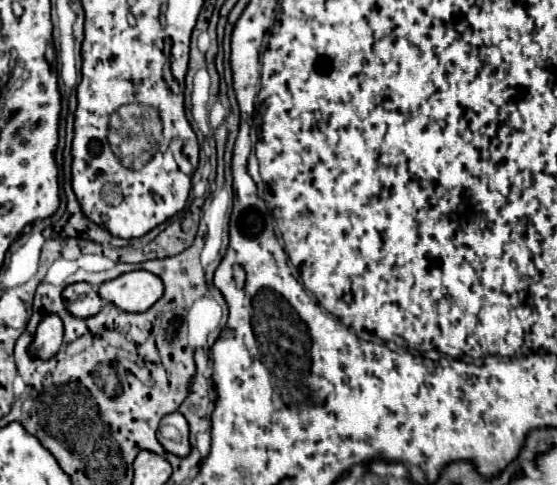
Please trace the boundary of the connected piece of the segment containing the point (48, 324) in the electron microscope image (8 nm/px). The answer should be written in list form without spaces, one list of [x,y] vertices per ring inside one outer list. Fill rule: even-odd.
[[[49,315],[45,317],[33,337],[31,343],[31,355],[37,359],[51,359],[57,355],[59,347],[63,341],[63,323],[57,315]]]

